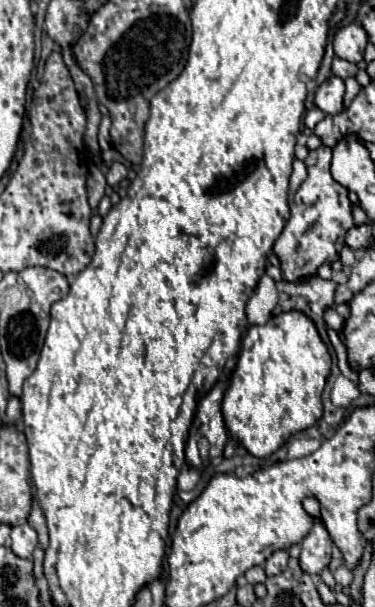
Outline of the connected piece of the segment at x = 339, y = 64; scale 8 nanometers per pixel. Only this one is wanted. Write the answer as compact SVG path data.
M336 57L334 63L332 63L332 73L342 77L342 79L348 79L348 77L356 77L358 67L356 67L356 63L350 63L350 61L344 61L344 59Z

